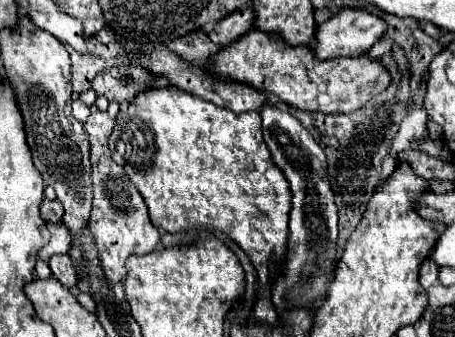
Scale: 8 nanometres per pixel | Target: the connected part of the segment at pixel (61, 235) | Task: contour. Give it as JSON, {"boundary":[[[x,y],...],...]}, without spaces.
{"boundary":[[[50,224],[50,232],[52,232],[52,238],[50,242],[40,250],[40,260],[48,260],[50,256],[54,254],[60,254],[60,252],[68,252],[68,246],[70,246],[70,230],[64,226],[64,224]]]}

